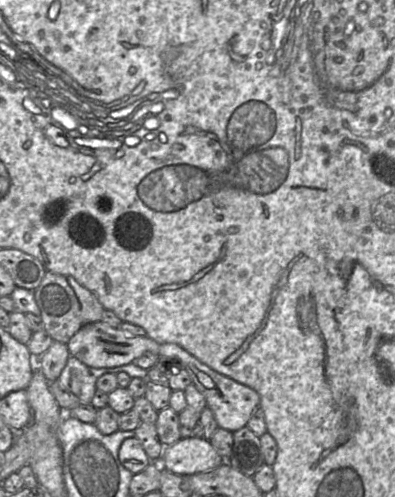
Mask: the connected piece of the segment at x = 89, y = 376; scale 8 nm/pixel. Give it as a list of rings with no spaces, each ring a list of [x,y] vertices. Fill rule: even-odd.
[[[70,356],[59,378],[49,383],[57,383],[61,390],[73,393],[79,398],[81,404],[90,404],[97,390],[97,379],[106,373],[118,374],[119,372],[125,372],[132,378],[147,378],[147,370],[135,363],[114,368],[92,368]]]

